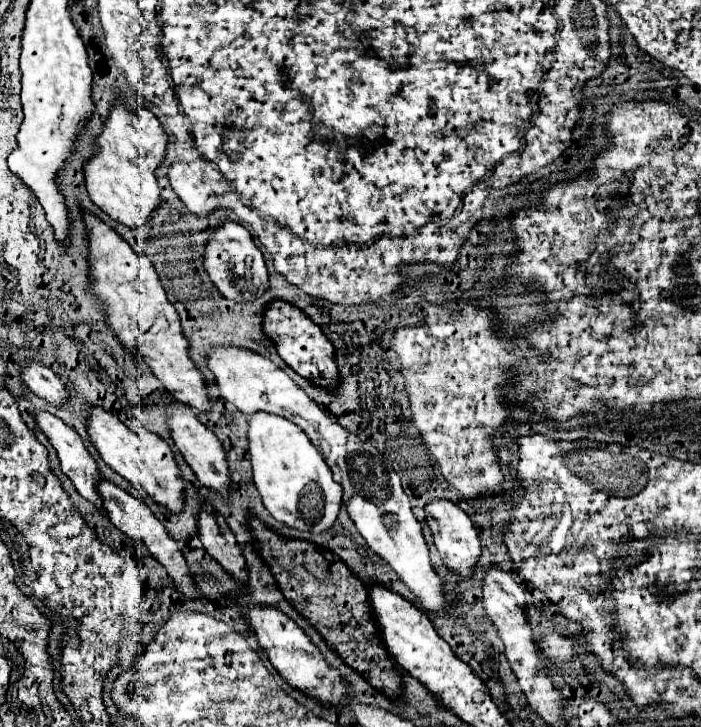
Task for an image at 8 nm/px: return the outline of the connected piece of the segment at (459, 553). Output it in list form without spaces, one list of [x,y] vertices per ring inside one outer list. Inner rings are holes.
[[[435,500],[425,508],[425,512],[427,512],[427,522],[433,532],[433,540],[435,540],[435,546],[439,550],[443,564],[451,572],[459,574],[461,578],[471,578],[475,572],[475,566],[479,564],[479,558],[481,558],[481,542],[479,542],[479,536],[477,536],[477,530],[473,526],[471,518],[449,500],[439,500],[439,502]]]

